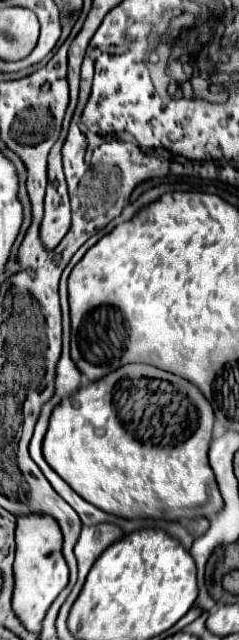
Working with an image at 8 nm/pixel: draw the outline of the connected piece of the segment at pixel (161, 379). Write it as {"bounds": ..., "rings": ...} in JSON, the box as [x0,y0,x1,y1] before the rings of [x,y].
{"bounds":[42,363,222,517],"rings":[[[128,363],[104,379],[92,381],[76,395],[62,399],[50,417],[42,443],[46,463],[88,503],[118,517],[208,517],[222,509],[222,497],[208,465],[214,413],[204,395],[190,381],[152,365]]]}

